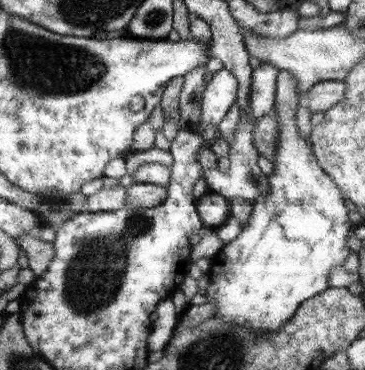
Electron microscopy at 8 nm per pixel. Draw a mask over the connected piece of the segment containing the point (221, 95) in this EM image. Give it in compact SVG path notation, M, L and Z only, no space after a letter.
M223 68L209 75L201 98L201 120L189 131L201 135L208 124L218 125L237 98L237 86L240 84L230 69Z

